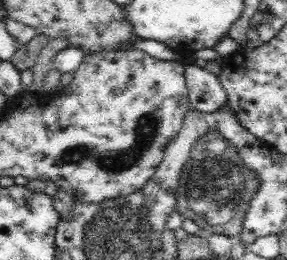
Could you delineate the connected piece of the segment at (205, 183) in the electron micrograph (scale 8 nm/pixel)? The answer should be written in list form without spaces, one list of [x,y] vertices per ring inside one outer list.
[[[209,128],[208,132],[200,137],[194,143],[192,147],[192,152],[190,159],[186,162],[186,165],[180,170],[180,176],[178,176],[178,187],[176,188],[176,200],[178,212],[183,216],[183,218],[192,219],[201,229],[200,237],[203,237],[208,240],[208,244],[210,244],[210,236],[214,236],[214,234],[225,234],[226,236],[230,236],[234,240],[238,238],[241,234],[242,225],[249,209],[252,197],[256,196],[258,192],[258,187],[260,186],[260,177],[256,172],[250,169],[246,162],[240,157],[240,151],[238,151],[238,147],[234,146],[229,140],[226,140],[219,130],[212,130]]]

